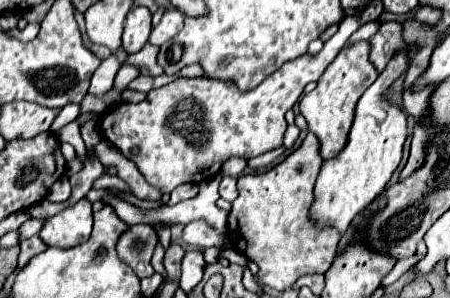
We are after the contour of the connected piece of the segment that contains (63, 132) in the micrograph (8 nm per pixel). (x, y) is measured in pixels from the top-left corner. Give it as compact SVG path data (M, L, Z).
M78 120L62 126L62 128L56 132L56 138L58 138L60 142L70 142L70 144L76 148L78 158L80 158L80 160L84 158L86 146L84 146L84 142L82 142L82 138L80 138L80 124L78 124Z

